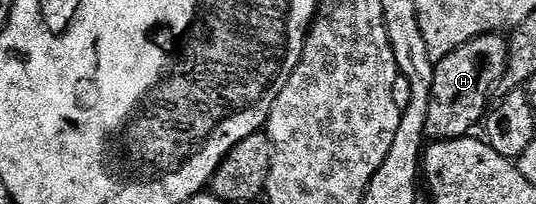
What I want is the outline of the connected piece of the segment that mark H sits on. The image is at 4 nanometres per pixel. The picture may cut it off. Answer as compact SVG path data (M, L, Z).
M500 33L480 34L465 44L459 44L435 66L435 80L431 84L431 108L427 108L425 137L429 140L464 138L473 125L484 119L491 106L489 93L500 83L509 43Z

